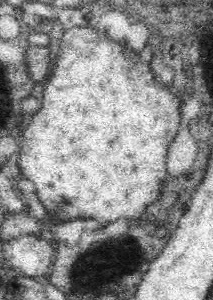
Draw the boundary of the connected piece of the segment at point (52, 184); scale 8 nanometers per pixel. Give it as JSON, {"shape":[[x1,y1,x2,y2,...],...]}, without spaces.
{"shape":[[71,28,63,34,61,38,61,48,57,62,53,64,53,72,47,78,47,83,43,91,43,105,38,112,33,116,30,124,19,130,19,152,18,167,19,172,23,174,23,179,30,180,35,186,35,193,43,206,47,217,44,222,49,226,55,225,56,222,64,221,65,219,81,217,93,217,95,221,99,221,101,225,108,222,119,221,120,218,125,218,133,222,137,218,141,218,148,209,155,206,155,202,161,192,161,184,166,178,165,164,169,147,174,141,175,134,178,133,181,125,181,100,176,95,171,94,165,86,157,86,151,78,151,68,141,64,141,58,131,52,131,50,121,50,121,46,117,42,111,42,107,38,101,38,92,28]]}

